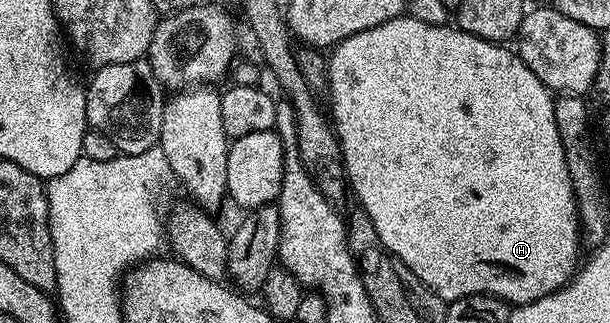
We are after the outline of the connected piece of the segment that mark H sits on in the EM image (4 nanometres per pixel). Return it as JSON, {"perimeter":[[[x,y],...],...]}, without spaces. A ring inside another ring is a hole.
{"perimeter":[[[404,16],[402,18],[394,18],[385,24],[374,26],[368,30],[362,30],[359,34],[354,34],[353,37],[346,38],[346,40],[334,47],[333,54],[335,54],[335,62],[333,58],[329,66],[329,95],[331,94],[331,108],[333,110],[331,114],[335,133],[339,135],[339,146],[343,149],[343,165],[347,168],[350,193],[352,195],[356,194],[359,197],[358,205],[367,213],[369,220],[373,220],[373,228],[377,228],[377,236],[381,240],[381,244],[387,249],[387,253],[402,263],[402,265],[407,266],[413,272],[413,276],[417,276],[420,284],[426,287],[426,289],[433,291],[437,296],[441,296],[444,302],[448,304],[462,298],[468,298],[474,294],[492,294],[495,298],[501,298],[508,304],[524,306],[533,300],[541,300],[547,294],[557,292],[563,286],[566,286],[575,277],[577,267],[581,262],[581,258],[579,260],[579,246],[581,247],[579,203],[575,201],[575,189],[571,187],[571,177],[569,176],[567,161],[565,160],[565,148],[561,144],[561,136],[557,132],[555,98],[552,91],[547,89],[546,84],[541,80],[537,80],[537,76],[533,76],[533,72],[521,61],[516,51],[514,49],[507,49],[511,48],[497,42],[481,40],[477,36],[473,36],[469,32],[458,29],[451,24],[446,26],[421,24],[421,20]]]}

